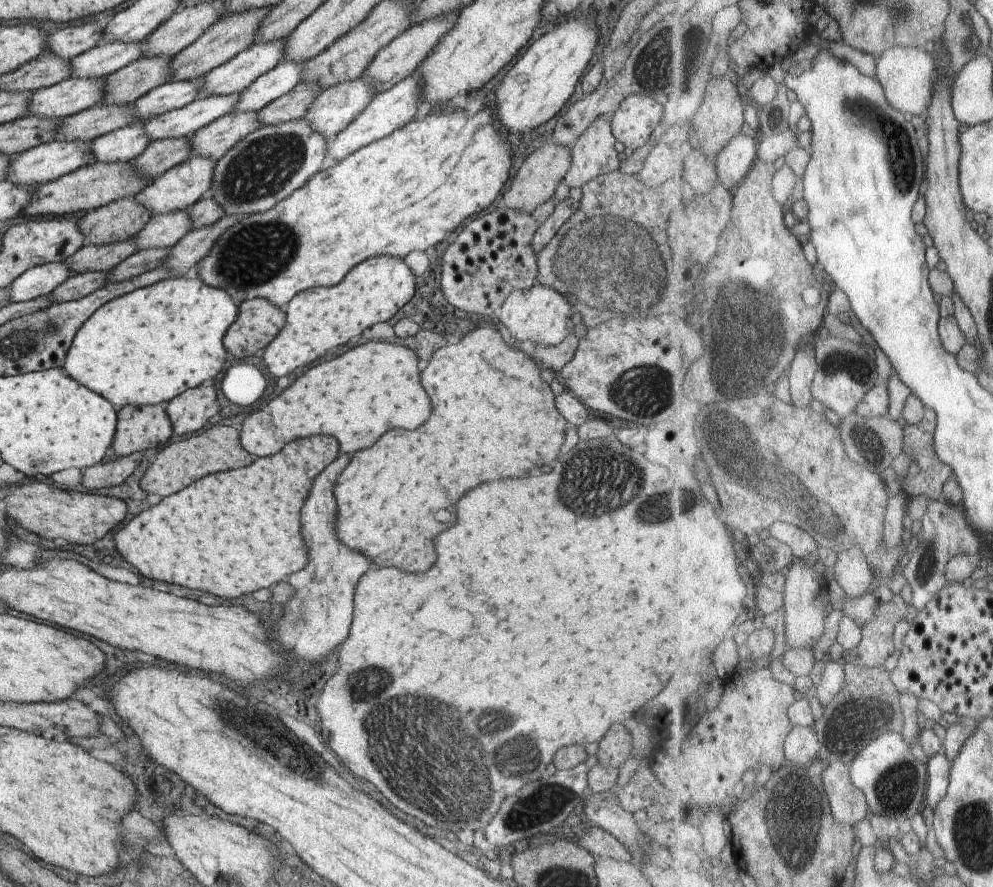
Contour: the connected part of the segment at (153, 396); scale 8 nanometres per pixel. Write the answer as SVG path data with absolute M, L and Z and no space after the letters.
M171 276L98 306L77 329L61 370L77 384L101 395L116 411L127 405L141 407L166 403L184 390L199 386L219 374L226 352L222 338L237 313L238 307L224 290L205 286L197 277L185 280Z

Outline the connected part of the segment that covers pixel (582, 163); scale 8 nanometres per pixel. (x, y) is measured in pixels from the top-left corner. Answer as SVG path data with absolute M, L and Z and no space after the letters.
M595 117L573 142L569 150L571 164L563 175L562 183L569 188L580 188L592 178L617 171L620 161L613 149L615 141L610 131L609 117Z

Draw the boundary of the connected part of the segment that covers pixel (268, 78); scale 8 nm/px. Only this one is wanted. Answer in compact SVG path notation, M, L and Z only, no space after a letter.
M277 62L267 72L260 74L251 84L248 84L232 106L233 113L257 112L263 105L288 93L302 76L304 63Z

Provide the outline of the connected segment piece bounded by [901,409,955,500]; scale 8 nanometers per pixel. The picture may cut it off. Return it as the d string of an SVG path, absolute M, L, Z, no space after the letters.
M928 409L925 418L919 424L908 424L906 429L905 452L911 459L915 459L919 465L919 474L915 476L906 476L902 481L902 488L905 488L912 498L917 495L927 495L934 500L945 496L944 488L946 482L955 474L954 468L943 462L938 455L935 446L936 430L938 427L938 414L933 409Z

